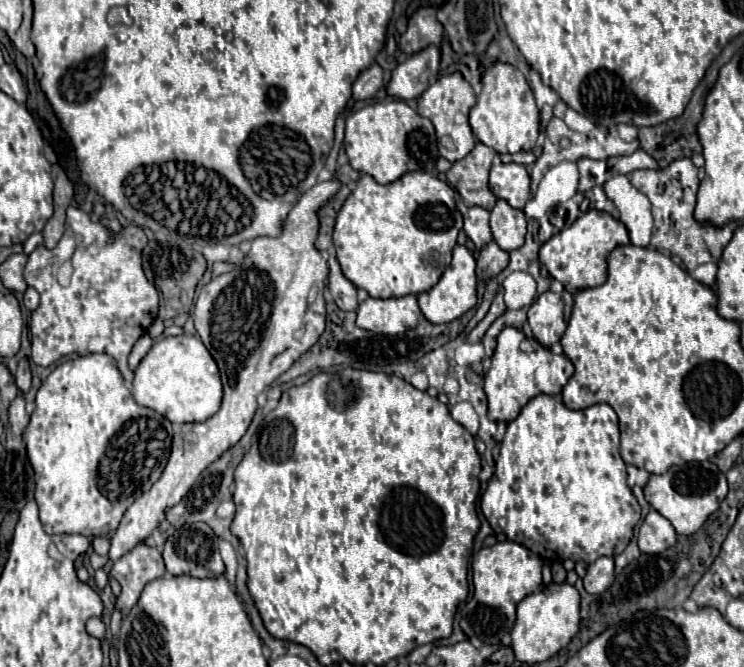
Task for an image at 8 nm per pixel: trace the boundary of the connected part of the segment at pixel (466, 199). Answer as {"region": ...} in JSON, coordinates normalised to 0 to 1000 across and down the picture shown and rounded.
{"region":[[[640,211],[640,220],[602,253],[601,271],[610,277],[626,310],[642,307],[656,316],[664,310],[667,295],[656,283],[656,256],[661,250],[664,232],[667,229],[659,220]]]}

